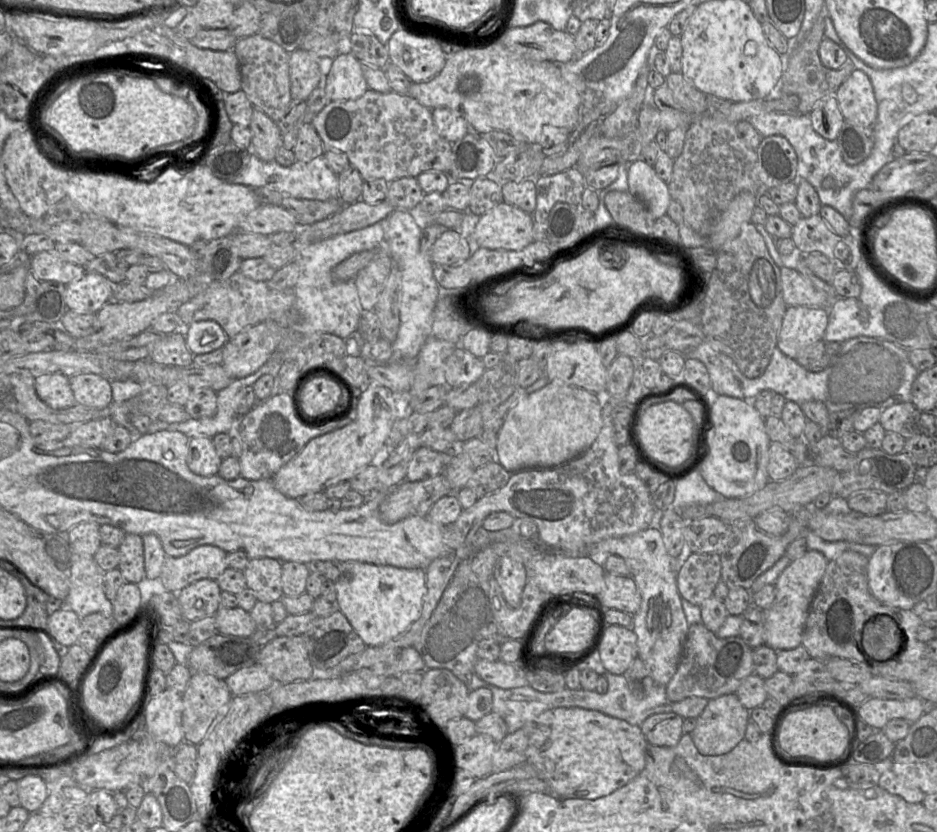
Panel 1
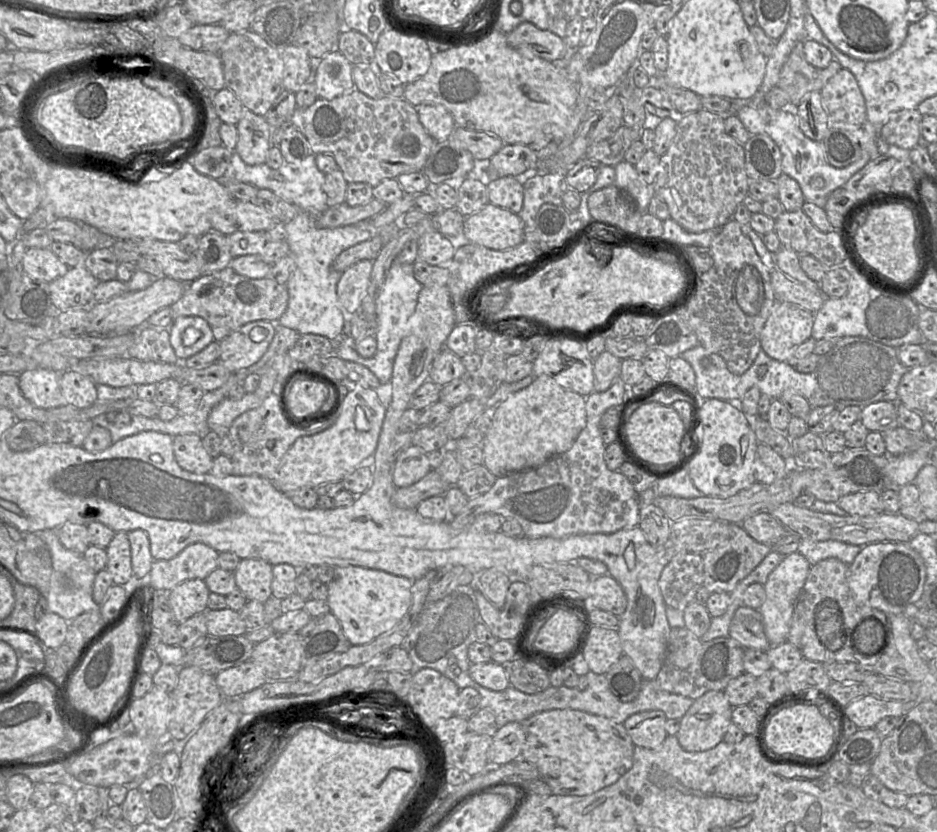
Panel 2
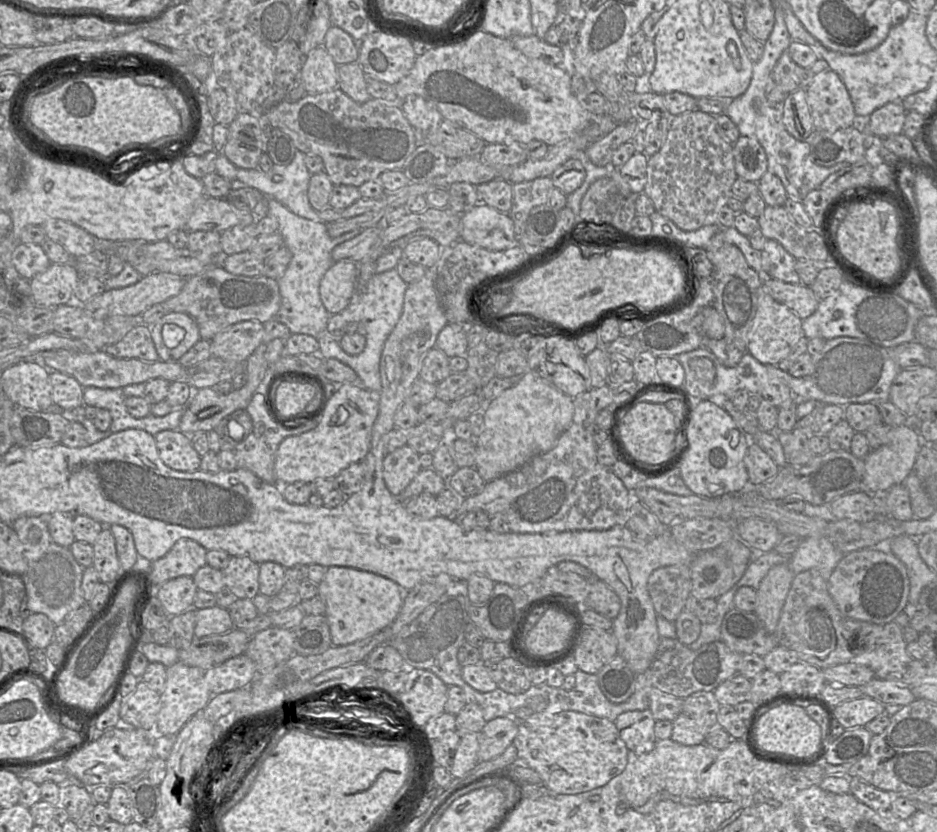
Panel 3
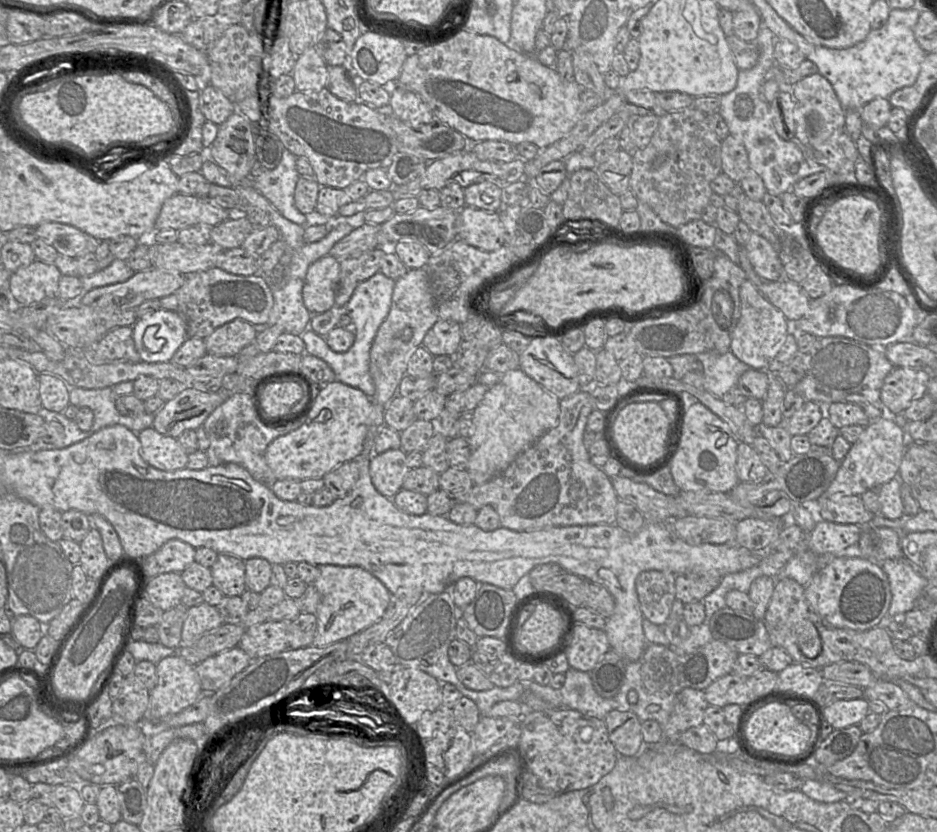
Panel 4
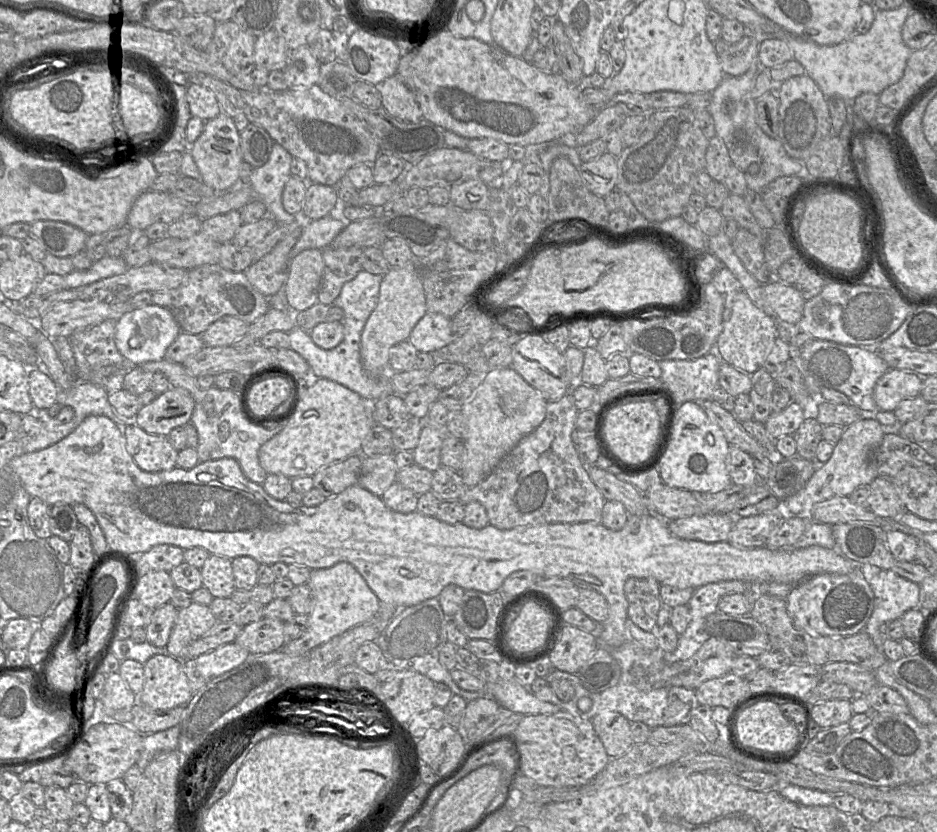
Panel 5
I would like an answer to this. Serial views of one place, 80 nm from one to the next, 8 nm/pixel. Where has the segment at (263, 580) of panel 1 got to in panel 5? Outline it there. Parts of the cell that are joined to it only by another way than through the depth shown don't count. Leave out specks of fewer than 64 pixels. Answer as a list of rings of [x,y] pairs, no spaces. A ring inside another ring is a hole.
[[[211,554],[200,568],[203,586],[214,598],[228,598],[236,590],[232,559]]]

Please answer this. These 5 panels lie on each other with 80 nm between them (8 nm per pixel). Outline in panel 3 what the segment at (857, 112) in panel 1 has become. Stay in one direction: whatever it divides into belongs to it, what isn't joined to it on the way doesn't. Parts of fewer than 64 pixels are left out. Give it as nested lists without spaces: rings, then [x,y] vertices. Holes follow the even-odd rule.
[[[831,70],[814,75],[803,89],[816,132],[835,132],[853,127],[856,118],[848,90]]]

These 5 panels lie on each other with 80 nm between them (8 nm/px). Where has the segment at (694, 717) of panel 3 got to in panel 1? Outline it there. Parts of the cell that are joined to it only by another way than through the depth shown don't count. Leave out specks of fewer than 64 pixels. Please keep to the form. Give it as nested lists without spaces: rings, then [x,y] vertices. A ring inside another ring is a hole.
[[[734,694],[709,699],[689,733],[703,755],[724,755],[745,739],[749,710]]]

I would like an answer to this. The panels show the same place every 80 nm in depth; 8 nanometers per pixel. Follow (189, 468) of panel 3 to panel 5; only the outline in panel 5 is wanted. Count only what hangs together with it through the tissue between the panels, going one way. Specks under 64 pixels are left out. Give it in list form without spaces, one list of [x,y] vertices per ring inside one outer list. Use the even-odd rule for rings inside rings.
[[[133,424],[123,428],[126,448],[139,468],[147,472],[161,472],[177,466],[178,452],[166,436],[147,433]]]

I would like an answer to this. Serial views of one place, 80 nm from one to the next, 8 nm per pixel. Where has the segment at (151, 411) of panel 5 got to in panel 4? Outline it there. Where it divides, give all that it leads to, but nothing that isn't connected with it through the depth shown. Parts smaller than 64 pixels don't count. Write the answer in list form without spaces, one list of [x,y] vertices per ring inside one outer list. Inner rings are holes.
[[[201,386],[187,387],[154,414],[152,428],[174,438],[185,430],[197,430],[231,394],[224,389],[211,392]]]

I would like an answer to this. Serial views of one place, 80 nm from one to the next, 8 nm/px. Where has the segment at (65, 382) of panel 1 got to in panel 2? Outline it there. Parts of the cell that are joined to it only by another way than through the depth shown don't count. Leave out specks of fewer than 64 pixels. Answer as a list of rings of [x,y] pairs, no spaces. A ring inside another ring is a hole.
[[[45,368],[27,370],[18,374],[19,387],[26,399],[42,409],[65,404],[60,387],[60,373]]]

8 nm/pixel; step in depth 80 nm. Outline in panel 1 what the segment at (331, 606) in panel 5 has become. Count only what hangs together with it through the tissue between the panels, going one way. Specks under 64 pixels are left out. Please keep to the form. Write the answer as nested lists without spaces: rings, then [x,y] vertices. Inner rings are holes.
[[[359,561],[344,562],[342,575],[334,584],[337,609],[344,614],[367,647],[383,645],[406,631],[419,619],[426,593],[425,569],[407,569]]]

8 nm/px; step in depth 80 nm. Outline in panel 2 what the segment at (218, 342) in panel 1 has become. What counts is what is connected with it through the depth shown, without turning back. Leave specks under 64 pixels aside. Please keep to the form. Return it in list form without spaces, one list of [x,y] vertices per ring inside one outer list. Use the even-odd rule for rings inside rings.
[[[198,316],[175,317],[168,331],[171,346],[180,362],[214,341],[209,323]]]

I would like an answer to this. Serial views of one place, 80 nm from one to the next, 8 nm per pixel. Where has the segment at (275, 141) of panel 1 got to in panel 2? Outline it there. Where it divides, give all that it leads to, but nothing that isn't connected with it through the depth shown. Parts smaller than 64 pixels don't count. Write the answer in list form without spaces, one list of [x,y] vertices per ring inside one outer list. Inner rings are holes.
[[[245,108],[244,115],[236,127],[238,141],[235,152],[248,165],[264,164],[272,147],[271,126],[262,116]]]

